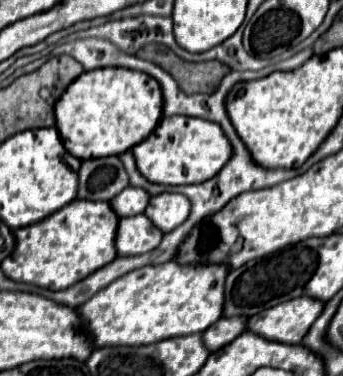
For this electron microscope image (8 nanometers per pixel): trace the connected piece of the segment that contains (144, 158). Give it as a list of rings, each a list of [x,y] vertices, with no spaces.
[[[165,116],[155,132],[133,148],[139,172],[155,184],[199,184],[219,174],[219,168],[231,158],[231,142],[223,136],[219,124],[203,118]]]

